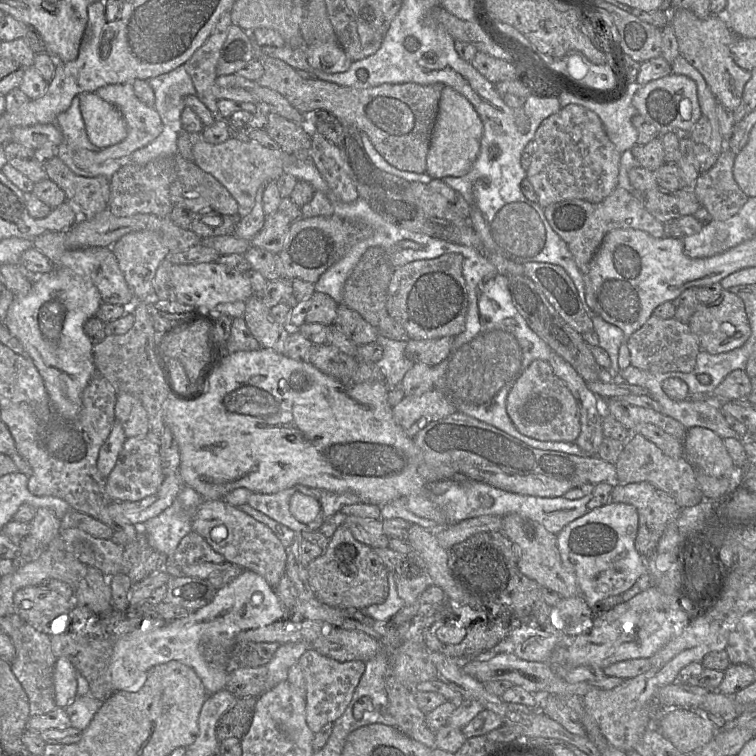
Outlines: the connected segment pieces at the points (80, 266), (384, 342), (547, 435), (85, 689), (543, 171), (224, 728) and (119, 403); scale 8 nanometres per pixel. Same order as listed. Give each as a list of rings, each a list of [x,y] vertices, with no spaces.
[[[95,248],[66,250],[52,271],[34,278],[26,295],[15,296],[4,323],[31,356],[54,410],[66,418],[79,414],[82,392],[97,374],[93,361],[94,344],[84,332],[85,322],[95,316],[103,302],[95,285],[99,268]]]
[[[378,335],[376,342],[382,346],[383,355],[375,364],[383,373],[390,390],[402,381],[414,363],[405,355],[406,340],[391,340]]]
[[[534,360],[527,367],[507,395],[506,410],[516,429],[535,440],[575,442],[581,431],[576,401],[547,361]]]
[[[77,670],[76,679],[77,697],[66,707],[66,712],[70,718],[71,727],[83,732],[91,723],[103,701],[97,700],[89,694],[89,683]]]
[[[578,104],[561,108],[542,121],[533,141],[535,149],[526,175],[541,208],[572,199],[600,203],[618,186],[621,153],[591,110]]]
[[[240,697],[236,703],[219,719],[216,727],[216,736],[219,742],[237,738],[241,740],[248,732],[253,719],[257,697]]]
[[[117,393],[115,421],[118,421],[126,438],[149,434],[147,412],[141,401],[130,393]]]

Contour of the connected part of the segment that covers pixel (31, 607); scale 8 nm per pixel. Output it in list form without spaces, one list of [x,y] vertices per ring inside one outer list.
[[[42,584],[23,587],[14,594],[14,607],[19,616],[37,631],[49,636],[62,634],[68,630],[69,613],[74,605],[74,601],[69,601]]]

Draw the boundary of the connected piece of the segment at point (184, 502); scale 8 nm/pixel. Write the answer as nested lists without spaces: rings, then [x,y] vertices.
[[[184,485],[172,505],[143,523],[142,526],[137,527],[142,529],[148,544],[152,548],[173,560],[173,554],[180,541],[192,531],[192,517],[202,500],[202,497],[193,488]]]

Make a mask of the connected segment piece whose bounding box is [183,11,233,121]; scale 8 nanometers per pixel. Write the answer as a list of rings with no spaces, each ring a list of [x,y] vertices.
[[[231,12],[222,14],[207,41],[183,64],[191,77],[196,90],[196,96],[208,107],[215,121],[218,119],[227,121],[219,113],[218,100],[213,95],[212,87],[217,78],[216,65],[220,51],[225,42],[228,29],[232,24]]]

